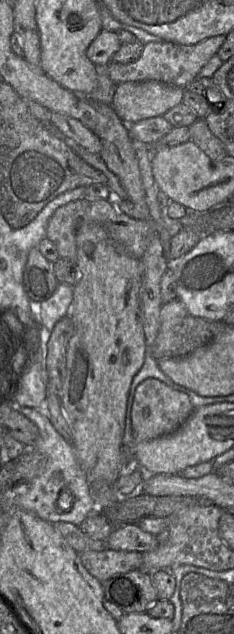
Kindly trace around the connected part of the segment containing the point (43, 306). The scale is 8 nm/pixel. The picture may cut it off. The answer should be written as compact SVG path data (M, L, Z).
M60 283L50 298L34 303L33 320L38 324L40 333L50 338L55 324L69 312L72 300L73 286Z

